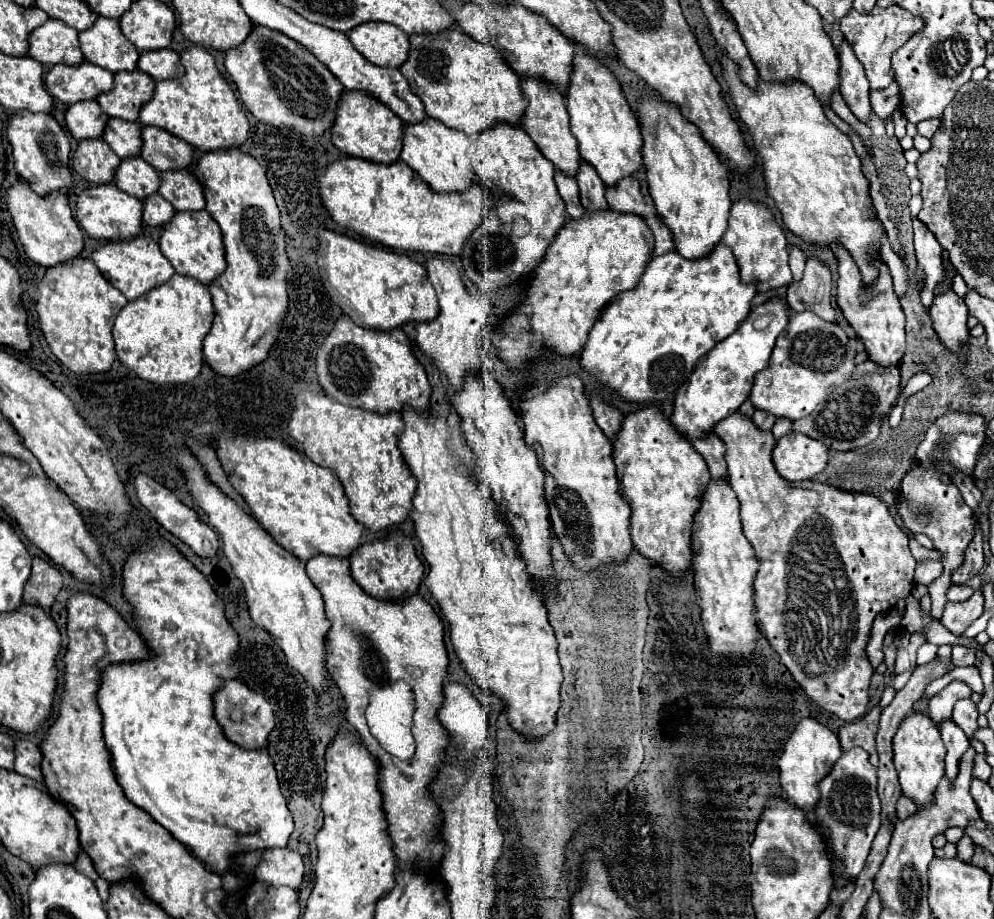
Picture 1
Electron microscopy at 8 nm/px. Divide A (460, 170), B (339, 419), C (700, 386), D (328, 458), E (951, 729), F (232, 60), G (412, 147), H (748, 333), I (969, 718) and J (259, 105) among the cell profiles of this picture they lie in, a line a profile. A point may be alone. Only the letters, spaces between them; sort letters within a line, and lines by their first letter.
A G
B D
C H
E
F J
I

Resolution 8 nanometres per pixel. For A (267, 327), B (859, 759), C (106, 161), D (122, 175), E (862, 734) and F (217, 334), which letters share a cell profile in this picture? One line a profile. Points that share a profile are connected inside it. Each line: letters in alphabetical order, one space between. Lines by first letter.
A F
B
C
D
E

